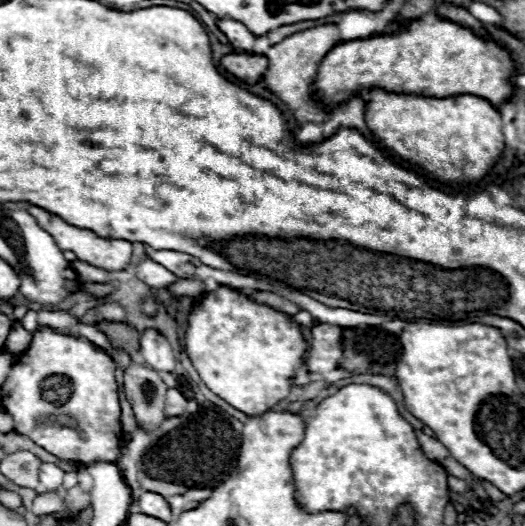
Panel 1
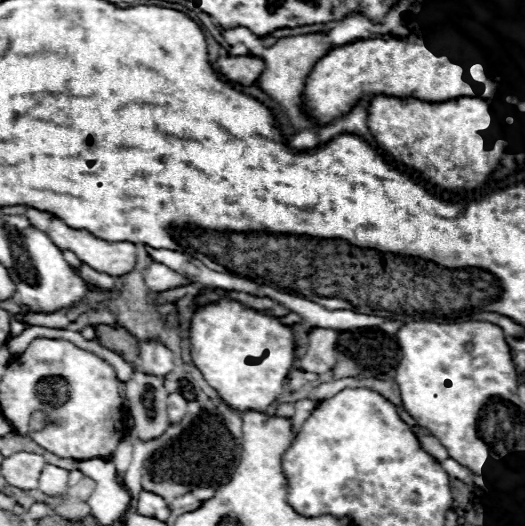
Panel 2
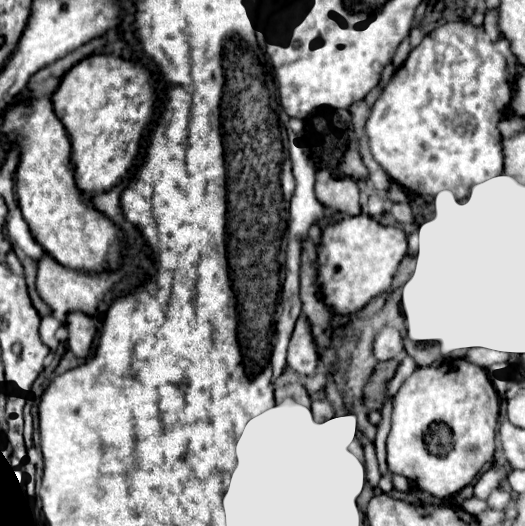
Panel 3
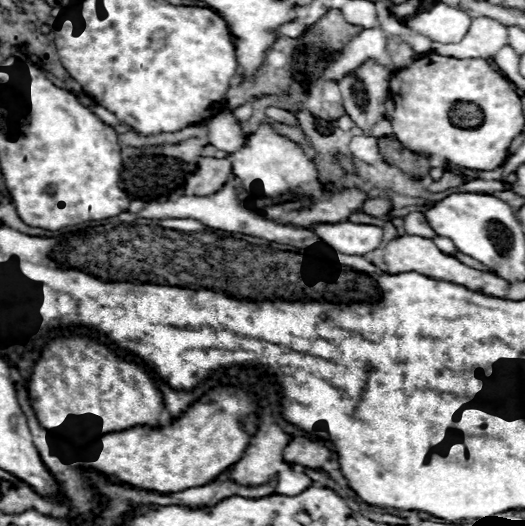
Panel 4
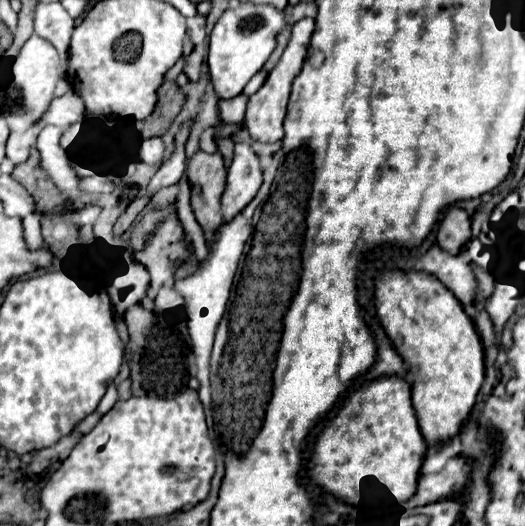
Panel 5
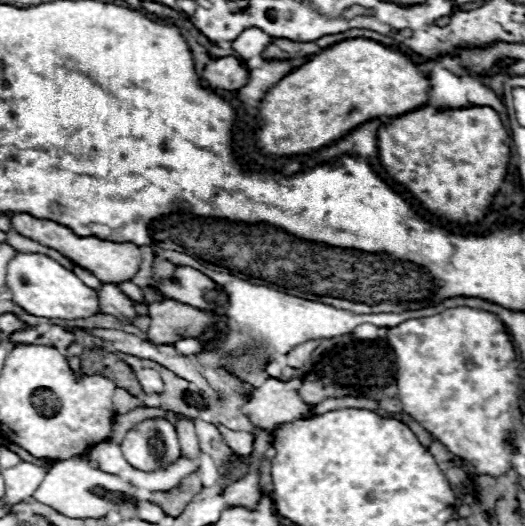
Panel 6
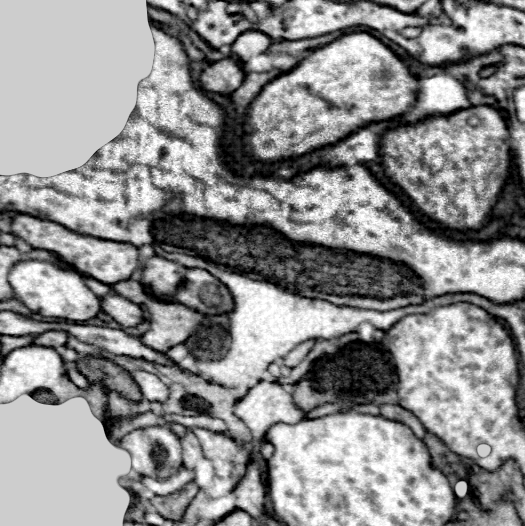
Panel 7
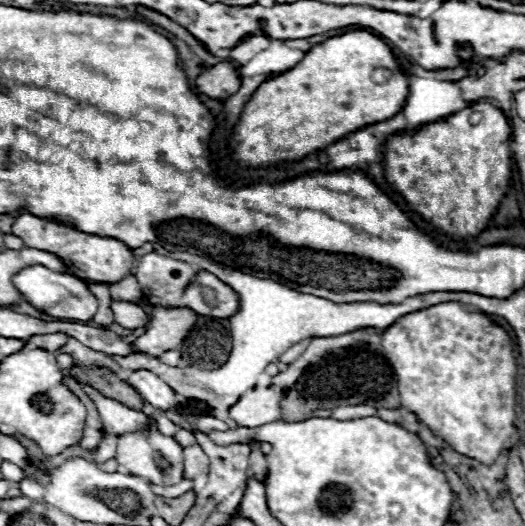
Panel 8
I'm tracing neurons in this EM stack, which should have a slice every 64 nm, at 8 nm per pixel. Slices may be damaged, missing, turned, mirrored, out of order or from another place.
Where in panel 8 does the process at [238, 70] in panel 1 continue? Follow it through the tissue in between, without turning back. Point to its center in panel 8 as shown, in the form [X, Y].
[219, 81]

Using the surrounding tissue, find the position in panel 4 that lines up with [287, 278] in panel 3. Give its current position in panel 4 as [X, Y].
[281, 242]

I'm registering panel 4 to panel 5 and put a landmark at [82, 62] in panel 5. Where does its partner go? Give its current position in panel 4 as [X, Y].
[448, 67]

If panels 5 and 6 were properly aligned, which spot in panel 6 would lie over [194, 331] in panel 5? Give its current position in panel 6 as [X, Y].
[331, 331]

